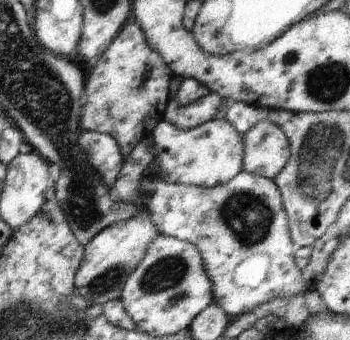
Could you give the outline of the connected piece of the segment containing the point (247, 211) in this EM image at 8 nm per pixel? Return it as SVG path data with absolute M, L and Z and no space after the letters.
M244 169L231 181L217 187L201 187L186 183L170 183L158 178L156 191L150 197L148 212L160 233L192 243L204 261L206 274L212 281L215 304L232 319L250 313L258 305L274 301L274 297L296 297L309 294L302 267L296 265L294 253L300 248L290 236L288 215L285 214L281 193L273 180L247 173Z

